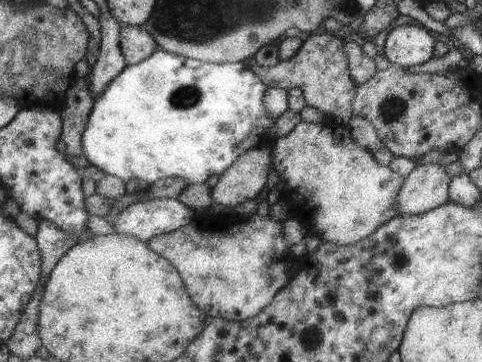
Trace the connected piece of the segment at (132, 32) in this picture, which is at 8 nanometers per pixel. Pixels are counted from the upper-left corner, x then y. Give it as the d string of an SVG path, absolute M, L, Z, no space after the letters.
M121 26L118 40L119 51L126 65L139 63L157 48L153 37L141 31L139 26Z

